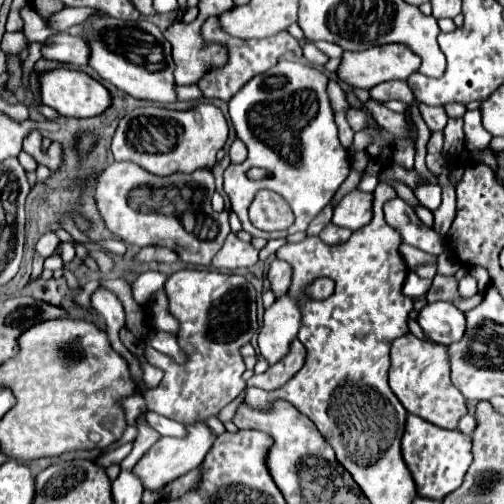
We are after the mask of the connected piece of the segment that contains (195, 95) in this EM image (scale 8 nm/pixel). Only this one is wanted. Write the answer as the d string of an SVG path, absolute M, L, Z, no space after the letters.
M176 86L178 100L198 100L202 94L196 86Z

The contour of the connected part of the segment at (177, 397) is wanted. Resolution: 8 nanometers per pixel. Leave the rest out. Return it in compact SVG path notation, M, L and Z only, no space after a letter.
M178 270L166 280L164 290L170 300L170 312L180 320L176 338L188 354L188 362L176 364L172 358L148 346L144 356L148 364L164 370L164 378L160 386L144 392L144 398L148 410L192 426L204 422L204 416L216 416L246 388L242 380L246 366L240 348L258 330L256 290L240 274L222 274L216 270Z

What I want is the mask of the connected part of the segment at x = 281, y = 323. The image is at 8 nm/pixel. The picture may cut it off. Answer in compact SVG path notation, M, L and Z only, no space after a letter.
M286 292L284 296L276 298L276 302L264 312L262 330L258 334L258 348L270 364L276 364L288 352L290 342L296 338L302 324L300 310L300 300Z

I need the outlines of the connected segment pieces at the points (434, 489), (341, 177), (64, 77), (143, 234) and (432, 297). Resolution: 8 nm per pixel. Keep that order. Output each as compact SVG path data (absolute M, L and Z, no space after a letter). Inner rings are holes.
M418 416L406 418L406 430L402 436L402 456L416 482L418 494L432 500L444 500L450 492L460 488L468 466L472 464L470 436L458 430L444 430Z
M280 60L274 68L270 68L268 72L254 76L248 84L244 84L244 88L240 88L240 92L236 92L236 96L232 96L232 100L228 102L230 106L230 118L234 124L234 130L238 134L238 138L246 144L248 148L248 158L242 164L230 164L224 172L224 190L230 198L230 206L232 210L238 214L242 228L252 234L254 238L282 238L300 230L306 230L308 224L312 222L312 218L332 200L332 196L336 194L336 190L340 188L340 184L348 178L350 170L348 170L348 152L342 148L340 140L338 140L338 126L334 122L334 110L330 104L330 98L326 94L326 86L328 86L328 78L324 72L320 72L314 66L308 64L300 64L300 62L288 62L288 60ZM250 168L266 168L268 172L272 172L266 178L260 180L250 180L246 176L246 172ZM260 188L268 188L278 192L292 208L296 220L288 230L282 232L262 232L258 228L252 226L252 222L248 220L248 206L254 198L254 194Z
M50 70L40 76L40 92L42 92L42 102L56 112L72 118L94 118L104 114L112 106L112 94L94 78L90 78L86 72L78 70Z
M114 162L108 166L96 188L98 210L110 232L138 246L166 246L176 250L182 262L194 266L210 266L216 252L230 234L230 212L214 212L212 204L212 172L196 170L188 176L170 178L152 176L132 162Z
M434 276L432 288L428 290L428 302L436 302L436 300L448 300L456 308L460 308L462 312L468 312L474 306L478 306L484 300L484 296L474 294L472 298L462 298L458 294L458 288L456 288L456 278L452 278L452 276L450 278L448 276Z

